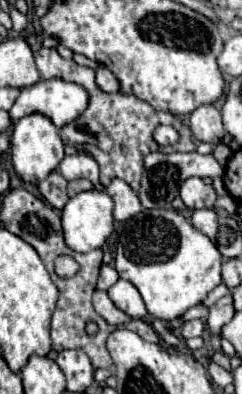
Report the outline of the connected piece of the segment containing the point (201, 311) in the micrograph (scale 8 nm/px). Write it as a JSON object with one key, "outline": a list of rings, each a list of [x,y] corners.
{"outline":[[[198,304],[188,309],[181,317],[169,321],[168,324],[171,328],[177,328],[181,327],[185,322],[196,318],[206,321],[208,318],[208,314],[209,309],[206,308],[203,304]]]}

